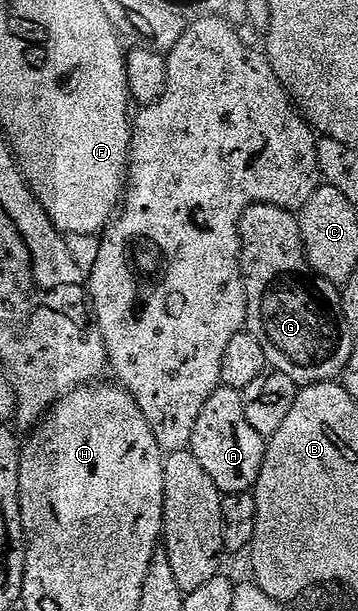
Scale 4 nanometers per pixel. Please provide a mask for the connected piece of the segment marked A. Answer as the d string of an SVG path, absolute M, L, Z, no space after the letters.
M221 387L214 391L214 395L210 395L210 399L206 399L206 407L202 407L202 415L198 415L198 423L194 427L190 446L190 452L198 459L198 463L202 463L206 475L214 479L221 494L253 492L264 466L266 441L258 435L258 431L254 431L254 427L250 427L250 419L246 419L246 411L242 407L240 394L241 390Z

